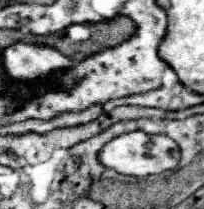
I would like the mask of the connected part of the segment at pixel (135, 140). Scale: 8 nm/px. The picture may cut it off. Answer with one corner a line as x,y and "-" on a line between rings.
133,131
133,133
125,133
125,135
115,137
113,141
109,141
103,147
103,151
99,155
99,161
105,167
111,167
117,173
135,175
135,177
147,177
147,175
157,175
157,173
175,169
179,159
181,159
179,145
171,137
167,137
167,135
147,135
143,131

